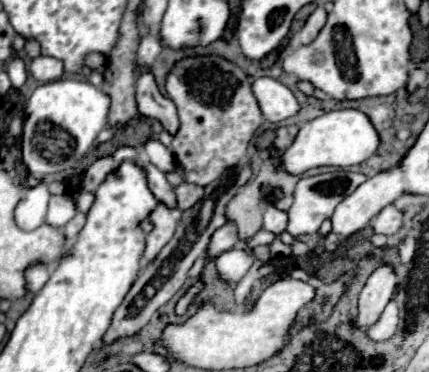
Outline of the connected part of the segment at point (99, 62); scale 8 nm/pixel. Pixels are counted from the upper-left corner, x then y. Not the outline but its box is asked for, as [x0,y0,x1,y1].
[86,54,108,72]

